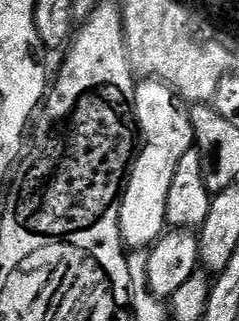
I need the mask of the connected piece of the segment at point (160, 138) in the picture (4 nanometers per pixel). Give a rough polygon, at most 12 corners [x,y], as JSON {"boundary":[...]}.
{"boundary":[[164,81],[131,104],[140,146],[119,211],[126,250],[166,232],[167,191],[194,148],[188,112]]}

